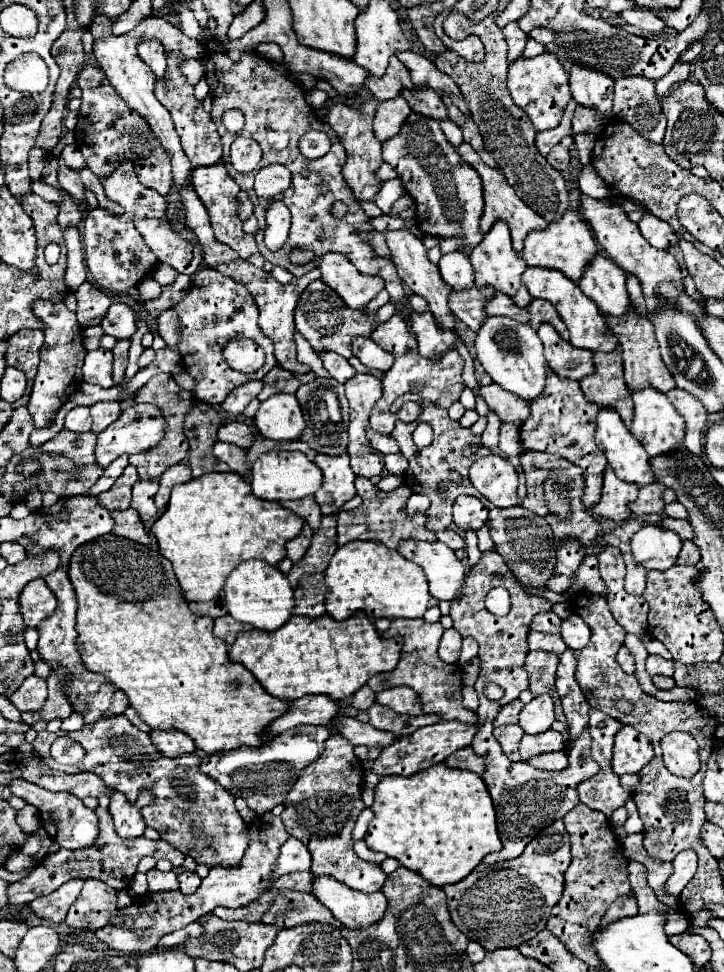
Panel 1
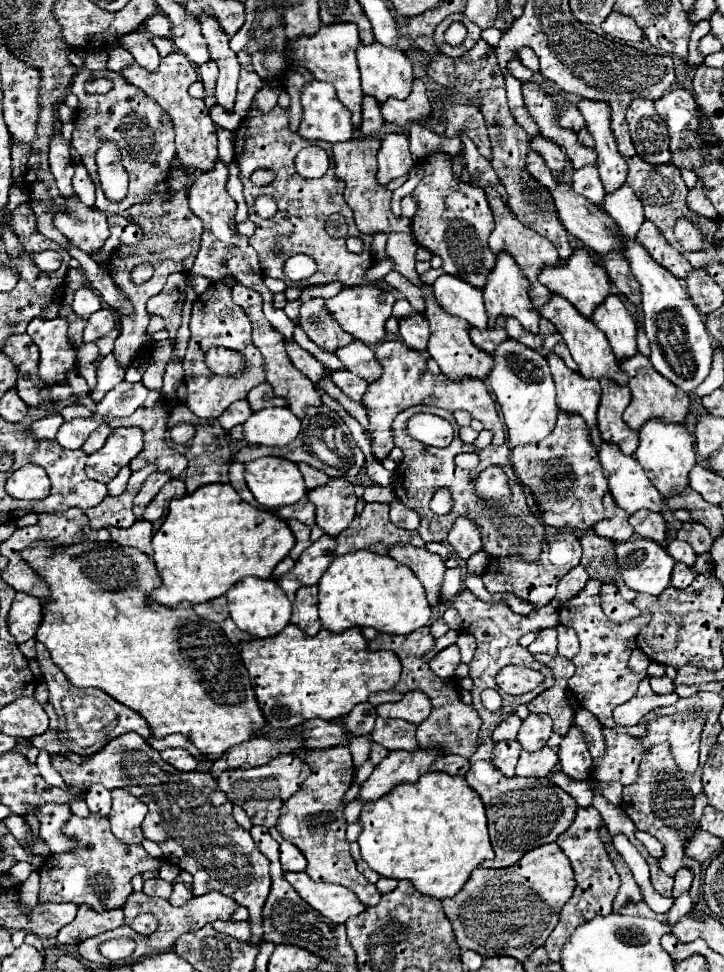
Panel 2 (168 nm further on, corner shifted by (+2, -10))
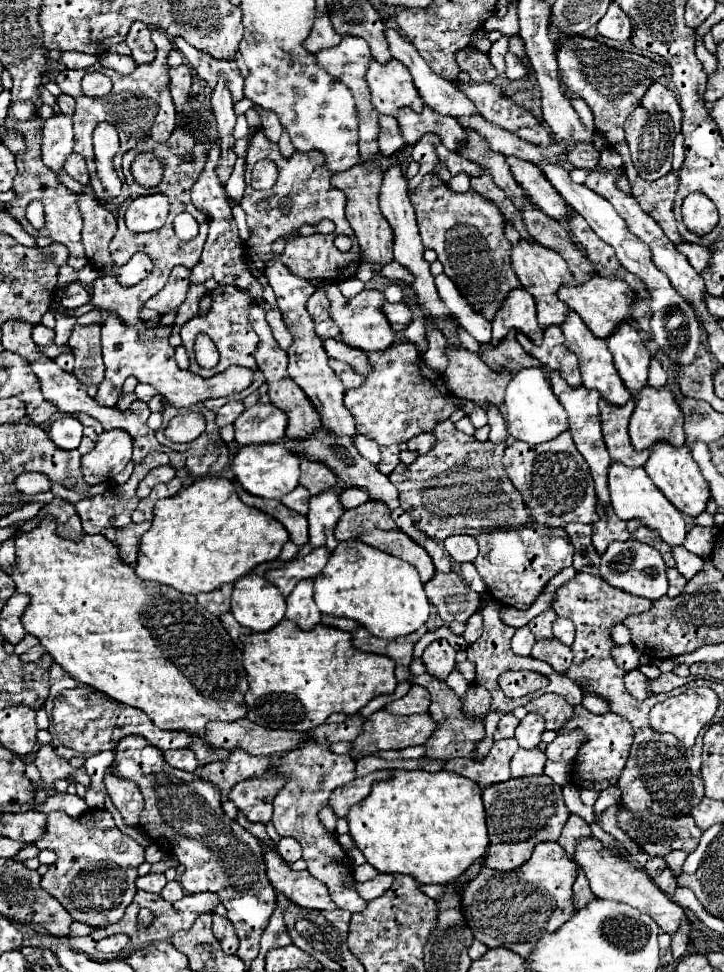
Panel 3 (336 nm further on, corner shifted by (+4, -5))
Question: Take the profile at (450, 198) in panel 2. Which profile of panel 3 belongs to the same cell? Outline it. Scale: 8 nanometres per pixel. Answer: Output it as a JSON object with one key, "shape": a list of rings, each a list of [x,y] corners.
{"shape":[[[434,173],[424,175],[420,187],[414,193],[410,193],[410,201],[416,209],[418,229],[420,229],[424,247],[436,251],[440,263],[444,265],[444,273],[456,283],[456,287],[468,299],[468,303],[476,311],[480,311],[488,319],[492,319],[492,313],[500,309],[500,303],[506,297],[506,293],[514,287],[520,287],[520,281],[510,267],[510,243],[504,237],[504,219],[502,219],[502,213],[498,211],[498,207],[494,207],[494,203],[482,199],[482,195],[472,189],[466,193],[452,191]]]}

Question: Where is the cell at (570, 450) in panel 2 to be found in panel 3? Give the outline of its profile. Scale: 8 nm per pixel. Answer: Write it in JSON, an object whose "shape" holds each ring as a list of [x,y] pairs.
{"shape":[[[562,431],[562,435],[554,437],[550,443],[540,445],[514,441],[512,445],[506,447],[502,465],[512,485],[520,491],[534,521],[546,527],[564,527],[566,523],[572,521],[578,523],[598,521],[592,475],[588,471],[588,463],[576,449],[572,435],[568,431]]]}

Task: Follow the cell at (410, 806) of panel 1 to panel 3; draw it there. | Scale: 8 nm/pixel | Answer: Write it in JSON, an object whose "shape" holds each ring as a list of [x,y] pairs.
{"shape":[[[396,769],[392,779],[388,781],[378,781],[374,783],[370,795],[362,801],[362,803],[356,803],[350,813],[348,813],[348,825],[350,825],[350,835],[356,843],[356,847],[364,853],[366,861],[376,867],[380,873],[404,873],[404,875],[412,875],[418,883],[438,883],[438,885],[444,885],[444,883],[450,883],[454,879],[458,879],[476,859],[480,859],[486,849],[488,849],[488,833],[486,833],[486,821],[484,821],[484,805],[482,805],[482,789],[478,783],[474,783],[472,779],[466,779],[462,775],[456,775],[452,771],[438,771],[438,773],[426,773],[426,771],[404,771],[404,769]]]}

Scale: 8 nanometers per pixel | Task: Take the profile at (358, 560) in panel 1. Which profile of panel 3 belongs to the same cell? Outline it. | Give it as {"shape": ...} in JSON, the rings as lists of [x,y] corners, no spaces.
{"shape":[[[362,541],[338,543],[326,567],[314,579],[314,601],[322,615],[354,619],[372,635],[384,639],[410,635],[424,625],[430,615],[430,601],[418,571],[410,563]]]}

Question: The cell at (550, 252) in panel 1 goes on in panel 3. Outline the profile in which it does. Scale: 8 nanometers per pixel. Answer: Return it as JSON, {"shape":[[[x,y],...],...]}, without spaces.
{"shape":[[[592,275],[586,283],[580,283],[580,285],[574,285],[574,287],[568,287],[568,285],[562,285],[558,289],[558,297],[572,309],[576,311],[582,321],[588,325],[588,329],[596,335],[596,337],[602,337],[606,339],[612,329],[630,317],[630,301],[634,299],[634,291],[618,277],[602,277],[602,275]]]}

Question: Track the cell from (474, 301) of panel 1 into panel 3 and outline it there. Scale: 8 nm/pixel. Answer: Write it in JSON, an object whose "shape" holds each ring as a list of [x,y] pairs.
{"shape":[[[514,331],[506,337],[506,343],[498,343],[498,345],[482,343],[480,347],[482,347],[482,351],[480,351],[482,361],[490,363],[490,367],[494,371],[498,371],[500,367],[506,367],[508,371],[514,371],[520,365],[522,367],[538,365],[538,361],[532,355],[526,355],[526,351],[522,349],[522,345],[516,341],[516,333]]]}

